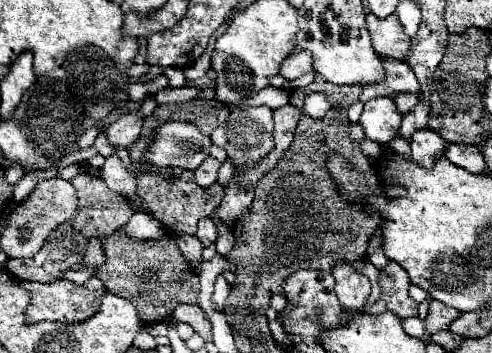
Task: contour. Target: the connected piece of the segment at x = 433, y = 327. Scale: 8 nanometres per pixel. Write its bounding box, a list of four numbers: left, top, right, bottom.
[424,301,460,333]

